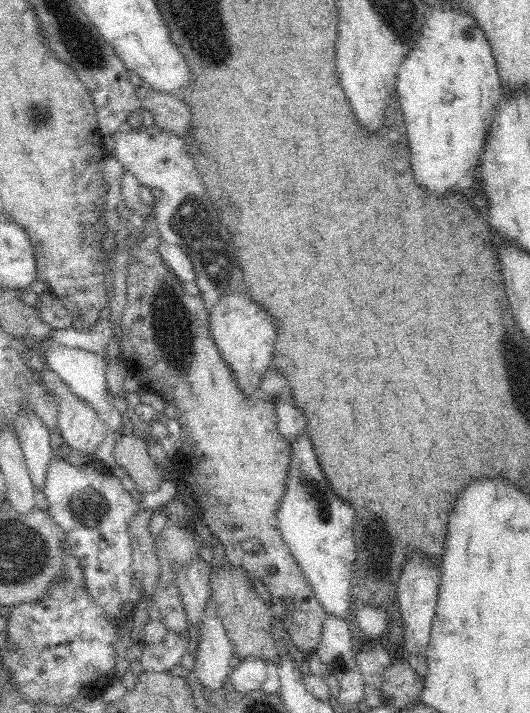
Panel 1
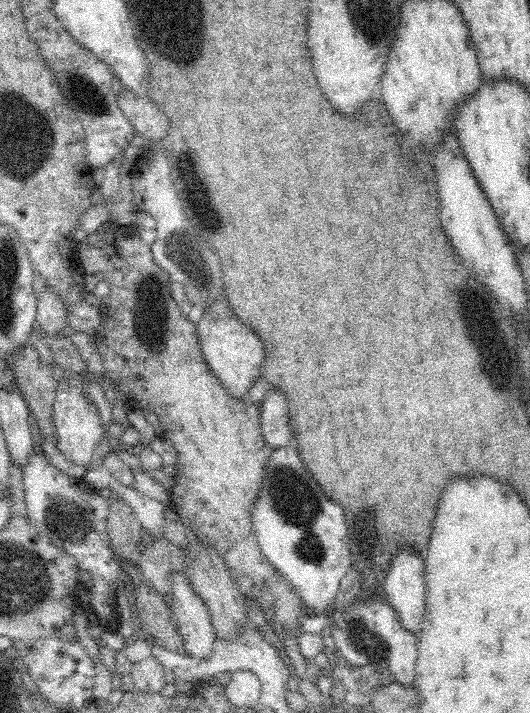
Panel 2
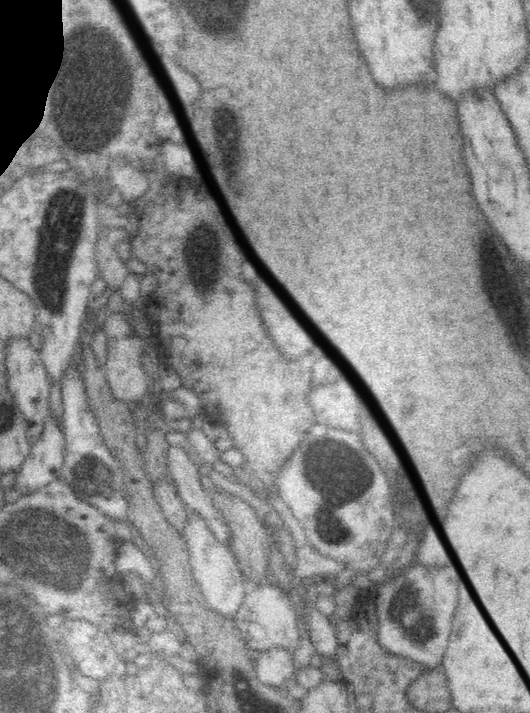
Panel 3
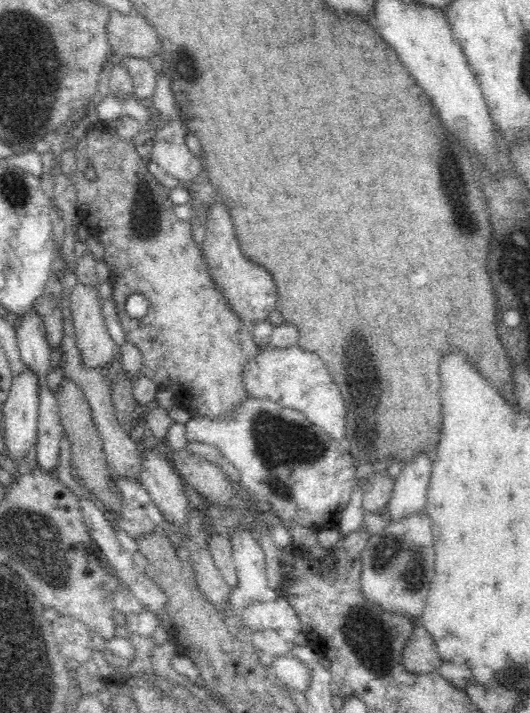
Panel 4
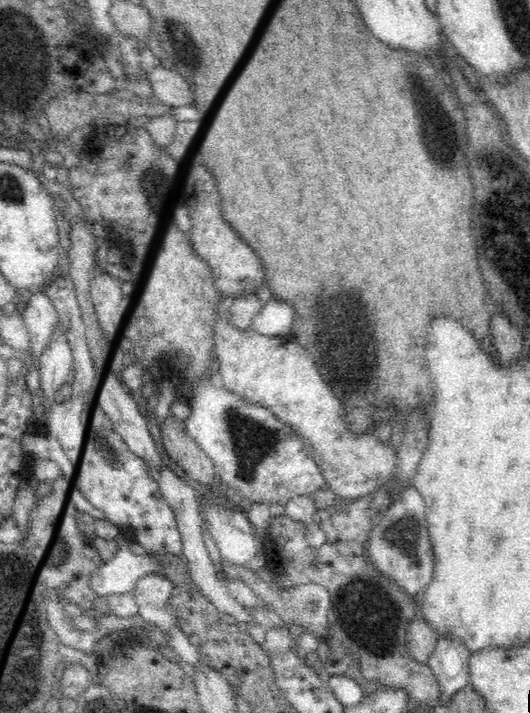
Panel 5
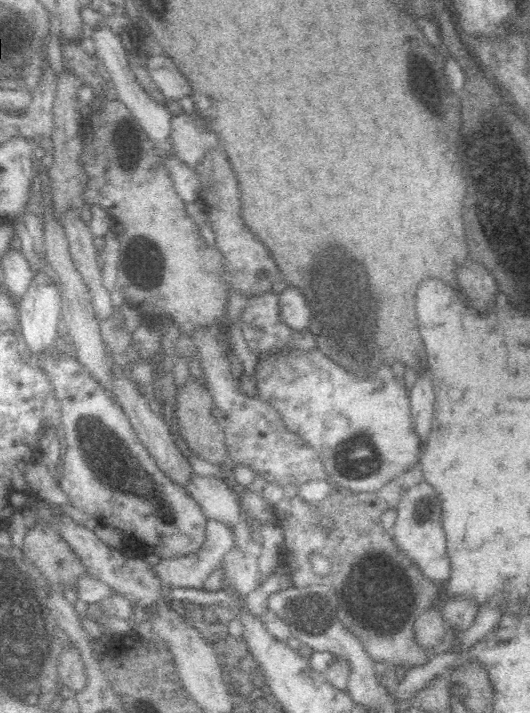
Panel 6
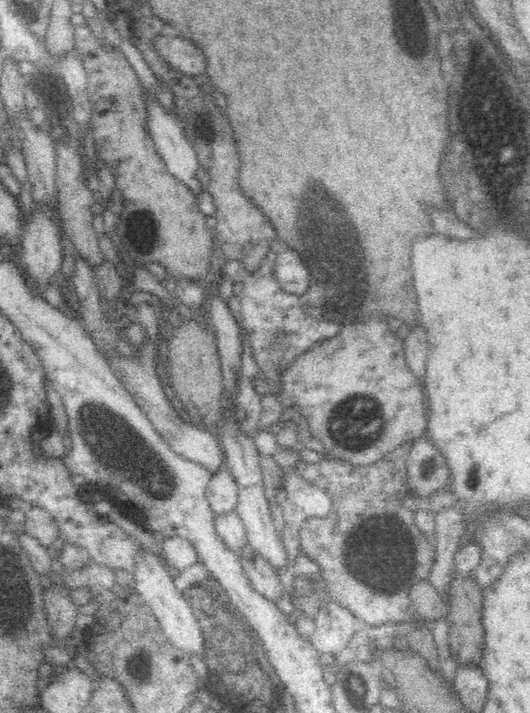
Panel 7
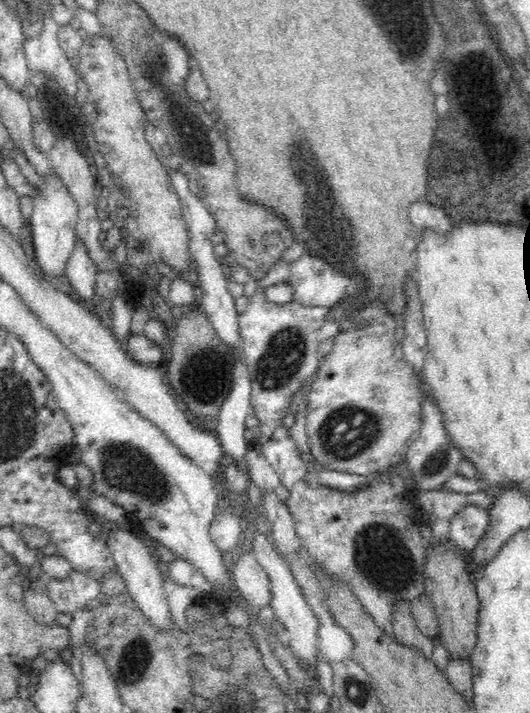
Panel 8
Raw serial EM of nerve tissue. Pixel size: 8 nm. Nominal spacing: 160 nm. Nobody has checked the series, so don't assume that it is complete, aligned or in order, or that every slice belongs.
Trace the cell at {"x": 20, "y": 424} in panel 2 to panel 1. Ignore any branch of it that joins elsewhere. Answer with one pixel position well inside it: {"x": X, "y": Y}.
{"x": 33, "y": 436}

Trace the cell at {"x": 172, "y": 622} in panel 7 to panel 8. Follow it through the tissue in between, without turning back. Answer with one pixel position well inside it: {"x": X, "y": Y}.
{"x": 144, "y": 578}

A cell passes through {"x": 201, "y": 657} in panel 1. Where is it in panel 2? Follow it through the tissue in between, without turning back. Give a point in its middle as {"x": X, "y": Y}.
{"x": 198, "y": 633}

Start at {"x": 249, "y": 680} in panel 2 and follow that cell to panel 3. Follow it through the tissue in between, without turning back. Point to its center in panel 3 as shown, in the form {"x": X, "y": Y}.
{"x": 274, "y": 667}

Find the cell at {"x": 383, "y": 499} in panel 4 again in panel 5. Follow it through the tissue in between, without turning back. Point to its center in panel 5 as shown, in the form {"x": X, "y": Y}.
{"x": 273, "y": 371}

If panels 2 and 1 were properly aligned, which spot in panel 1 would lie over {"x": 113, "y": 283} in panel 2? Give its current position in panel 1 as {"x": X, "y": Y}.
{"x": 125, "y": 252}

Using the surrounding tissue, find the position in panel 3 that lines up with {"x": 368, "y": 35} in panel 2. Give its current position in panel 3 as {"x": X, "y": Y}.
{"x": 423, "y": 42}

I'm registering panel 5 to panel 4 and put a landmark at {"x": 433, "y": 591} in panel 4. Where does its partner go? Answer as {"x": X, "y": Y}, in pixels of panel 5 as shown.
{"x": 427, "y": 593}

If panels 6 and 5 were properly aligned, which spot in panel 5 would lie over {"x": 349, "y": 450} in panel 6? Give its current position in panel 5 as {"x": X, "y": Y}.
{"x": 332, "y": 450}

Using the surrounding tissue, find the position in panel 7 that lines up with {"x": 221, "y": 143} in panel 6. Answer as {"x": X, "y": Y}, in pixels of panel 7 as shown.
{"x": 218, "y": 120}

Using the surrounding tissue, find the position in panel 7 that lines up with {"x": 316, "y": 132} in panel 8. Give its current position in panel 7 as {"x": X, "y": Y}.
{"x": 318, "y": 110}

